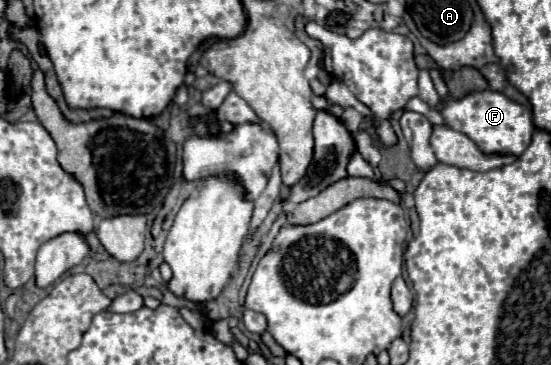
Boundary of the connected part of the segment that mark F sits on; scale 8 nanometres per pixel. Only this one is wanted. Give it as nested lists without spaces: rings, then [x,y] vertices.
[[[494,90],[474,92],[462,100],[448,100],[446,106],[442,108],[442,116],[446,120],[446,126],[472,138],[478,144],[478,148],[486,154],[496,152],[496,154],[520,156],[532,142],[534,122],[530,110]]]

